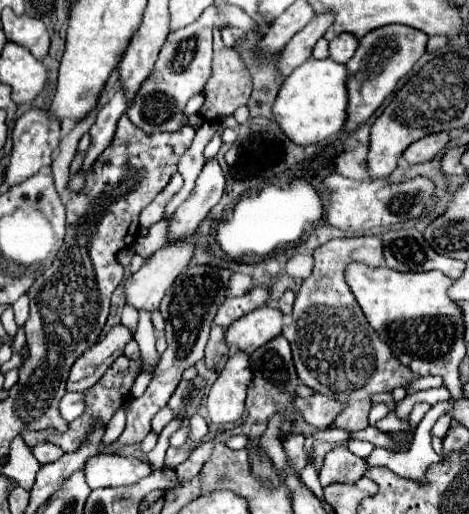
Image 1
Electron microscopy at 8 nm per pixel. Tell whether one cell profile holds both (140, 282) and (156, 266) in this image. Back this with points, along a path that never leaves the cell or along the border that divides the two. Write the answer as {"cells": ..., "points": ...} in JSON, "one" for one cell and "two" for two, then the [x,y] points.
{"cells":"one","points":[[149,276]]}

